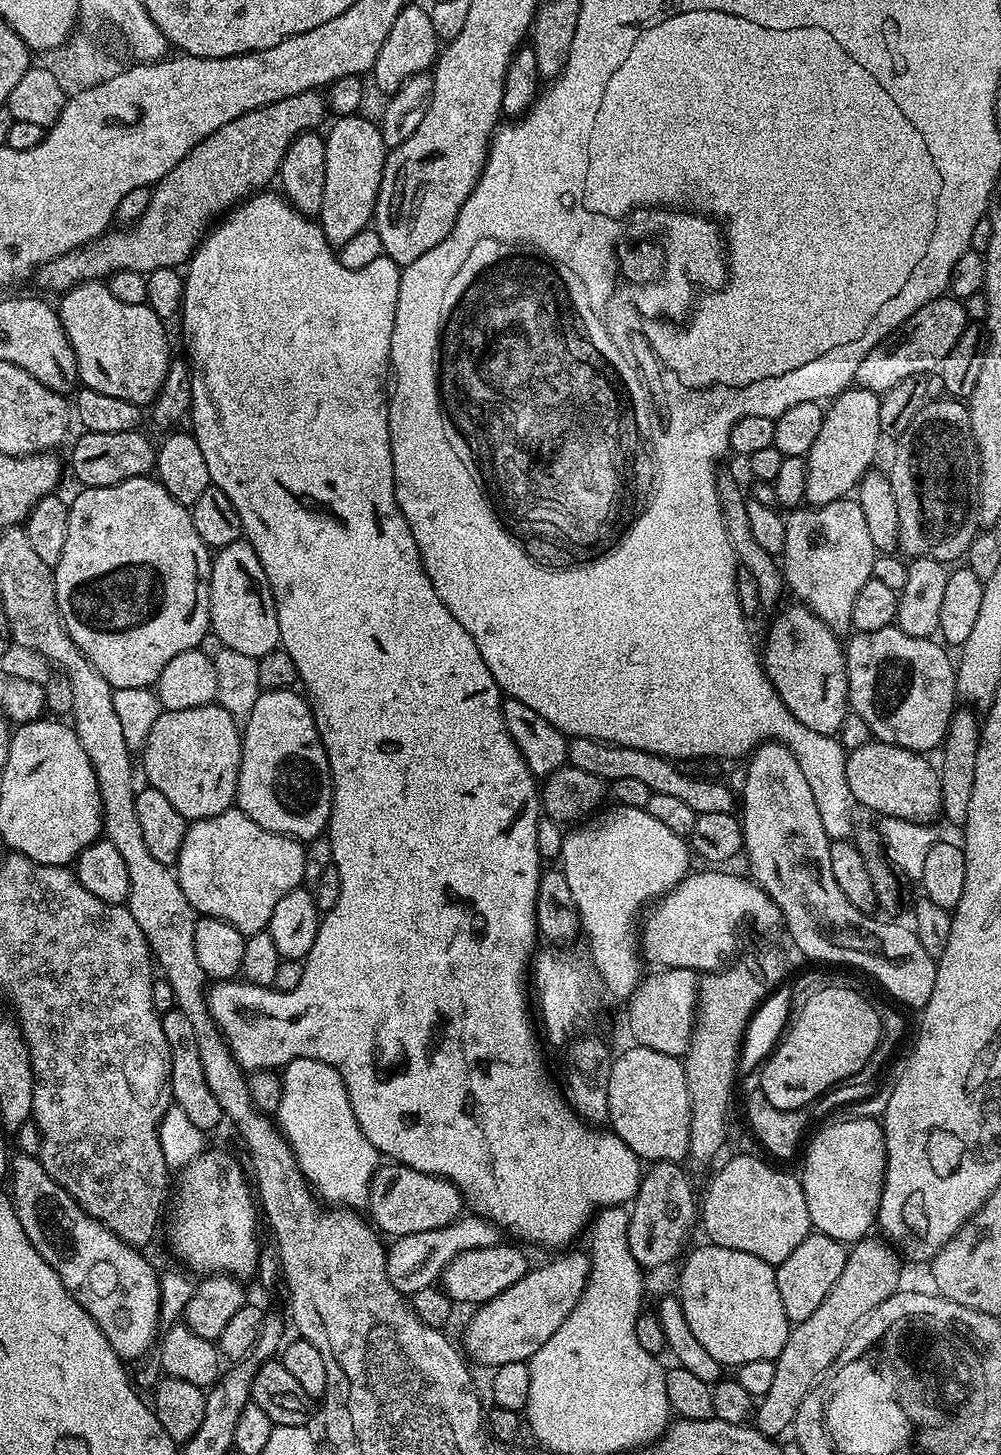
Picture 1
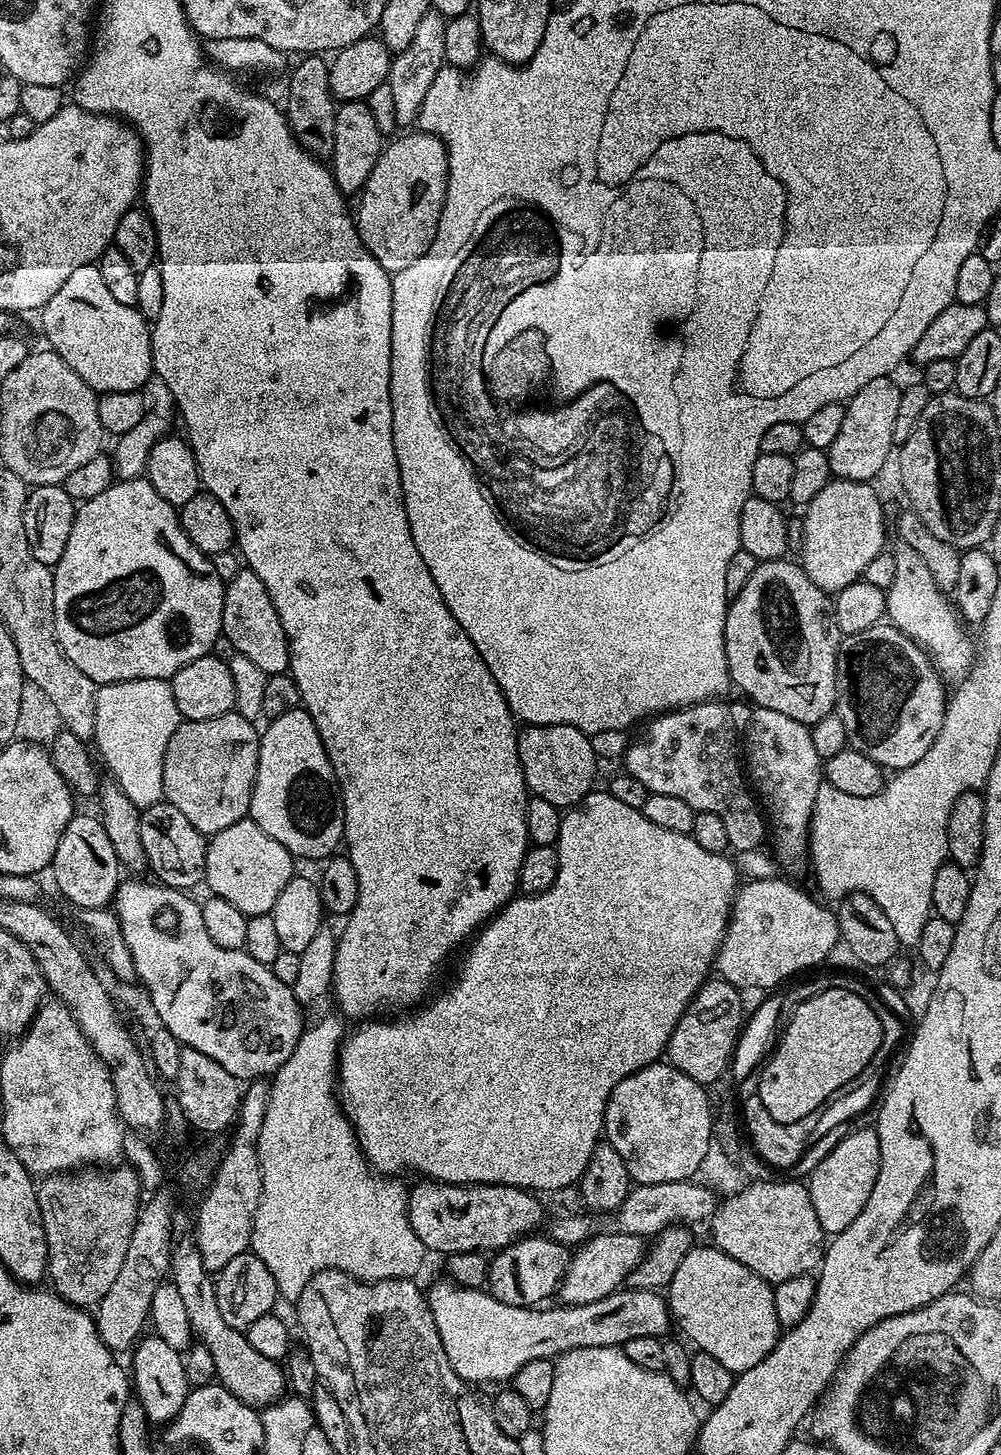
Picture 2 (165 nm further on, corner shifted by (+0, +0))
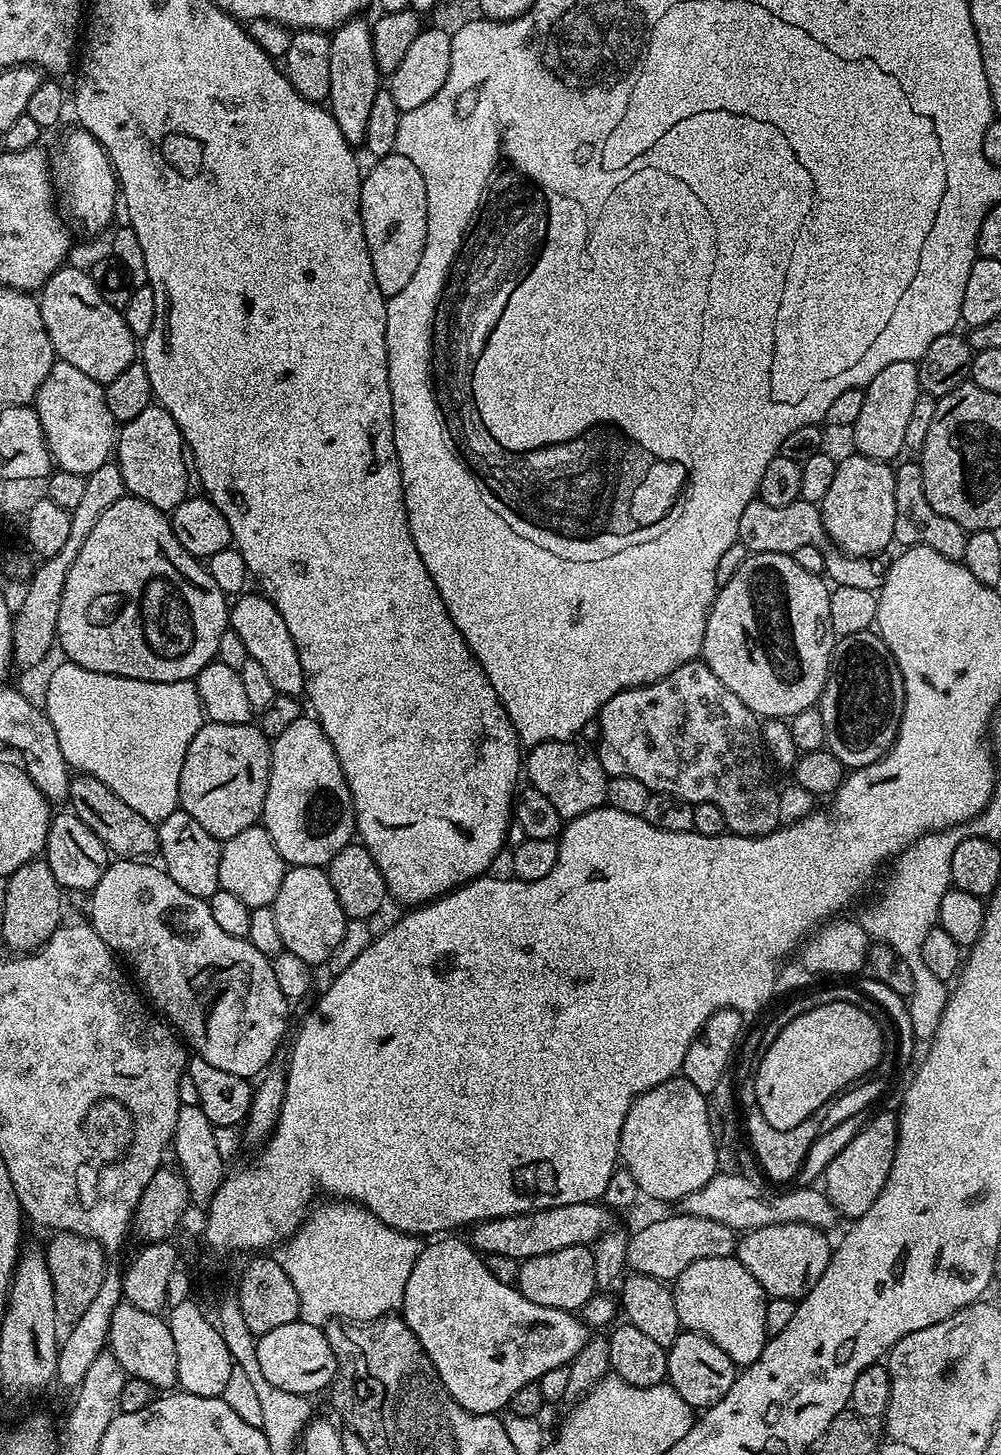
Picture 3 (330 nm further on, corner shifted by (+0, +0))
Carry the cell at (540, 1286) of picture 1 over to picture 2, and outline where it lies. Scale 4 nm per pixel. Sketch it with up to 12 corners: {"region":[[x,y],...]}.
{"region":[[602,1232],[571,1253],[564,1306],[606,1298],[644,1259],[645,1241]]}

